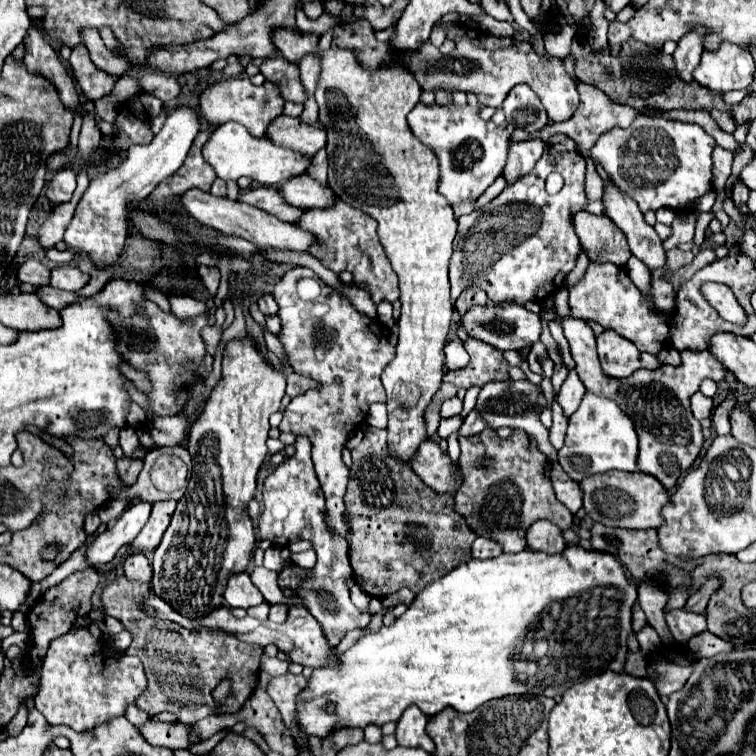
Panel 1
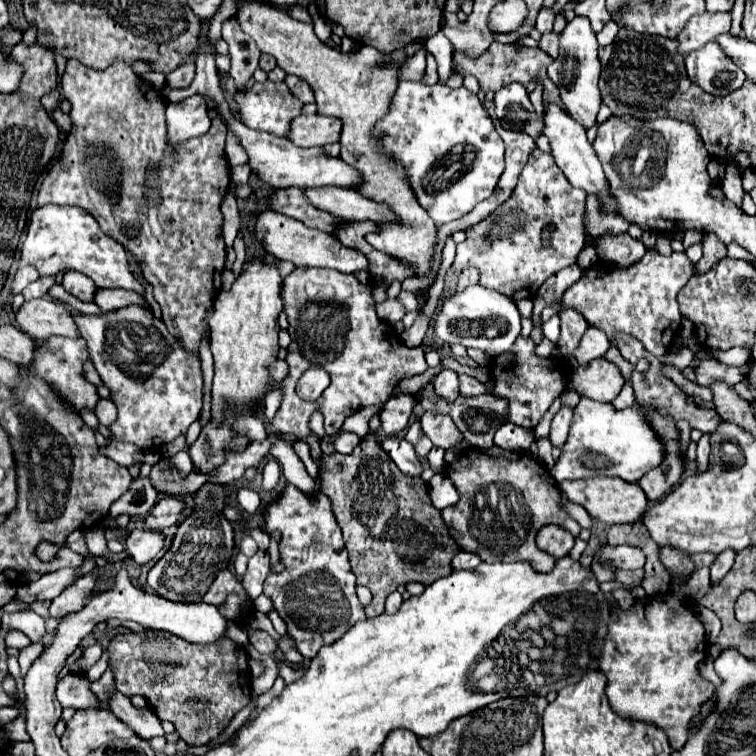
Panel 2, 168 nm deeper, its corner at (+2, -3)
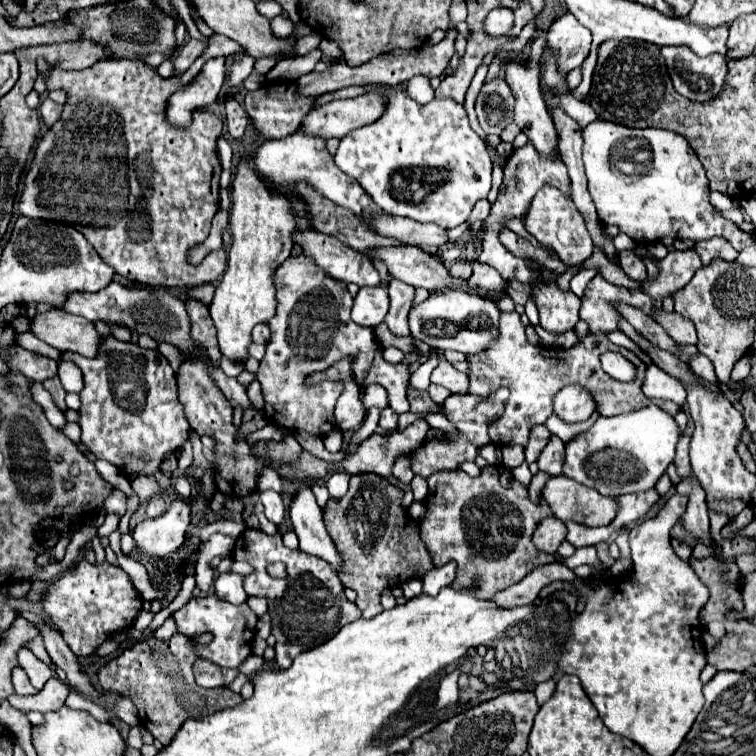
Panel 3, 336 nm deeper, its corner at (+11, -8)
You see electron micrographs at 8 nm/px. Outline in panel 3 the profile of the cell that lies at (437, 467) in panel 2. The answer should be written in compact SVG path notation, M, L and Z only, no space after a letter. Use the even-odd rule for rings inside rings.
M414 476L410 486L412 486L412 492L414 492L414 500L424 500L428 496L428 482L426 482L426 478Z

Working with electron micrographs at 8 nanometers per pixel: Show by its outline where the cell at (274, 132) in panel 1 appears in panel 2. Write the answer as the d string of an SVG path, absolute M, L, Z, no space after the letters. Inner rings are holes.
M299 115L291 123L289 139L301 147L317 147L335 143L341 137L343 121L327 115Z

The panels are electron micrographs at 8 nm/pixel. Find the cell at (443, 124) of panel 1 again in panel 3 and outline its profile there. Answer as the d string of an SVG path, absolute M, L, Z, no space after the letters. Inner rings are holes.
M396 88L388 94L388 104L384 104L384 116L380 116L380 120L348 132L340 140L334 162L342 172L354 178L384 212L418 222L432 222L446 230L466 222L474 204L486 198L492 188L492 160L484 140L470 128L464 104L456 104L452 98L434 98L428 104L418 104L404 88Z

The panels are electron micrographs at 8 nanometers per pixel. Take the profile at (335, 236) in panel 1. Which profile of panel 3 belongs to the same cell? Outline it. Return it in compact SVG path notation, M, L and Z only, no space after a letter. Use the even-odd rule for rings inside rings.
M400 244L400 246L388 246L388 248L372 248L366 252L366 256L370 260L380 258L388 266L388 272L392 278L402 280L416 288L434 290L442 286L452 286L458 290L476 292L476 290L468 290L464 280L452 278L442 262L432 260L418 246Z

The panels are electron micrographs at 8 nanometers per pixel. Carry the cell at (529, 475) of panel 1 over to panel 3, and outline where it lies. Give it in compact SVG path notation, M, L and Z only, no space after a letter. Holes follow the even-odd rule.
M490 464L490 466L482 468L480 476L476 476L476 478L468 476L462 470L436 472L428 478L428 488L430 488L428 498L426 498L428 514L418 524L420 536L432 554L434 566L444 566L448 560L458 562L456 580L452 582L454 588L466 588L474 578L480 576L478 594L480 594L480 598L490 598L498 590L504 590L504 588L520 582L524 576L528 576L528 572L532 572L532 568L536 568L540 564L556 562L552 554L546 556L544 552L536 550L536 546L532 544L532 534L534 534L536 526L544 518L552 518L552 510L548 508L548 502L544 500L544 496L540 496L538 502L532 502L528 496L528 486L520 484L516 478L510 478L510 486L504 488L500 484L500 466Z

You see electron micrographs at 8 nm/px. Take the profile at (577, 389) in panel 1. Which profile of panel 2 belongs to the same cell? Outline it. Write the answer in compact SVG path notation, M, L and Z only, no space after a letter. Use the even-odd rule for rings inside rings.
M561 407L559 413L555 415L553 423L551 423L551 433L549 433L549 441L553 447L561 449L567 441L567 435L569 435L569 425L571 425L571 417L573 417L573 411L569 407Z

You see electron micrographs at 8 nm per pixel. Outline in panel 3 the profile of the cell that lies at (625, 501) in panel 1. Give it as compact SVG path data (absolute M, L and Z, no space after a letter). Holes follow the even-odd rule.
M566 476L550 478L542 488L542 496L562 522L574 520L584 526L608 526L618 512L616 498L600 496L594 488Z

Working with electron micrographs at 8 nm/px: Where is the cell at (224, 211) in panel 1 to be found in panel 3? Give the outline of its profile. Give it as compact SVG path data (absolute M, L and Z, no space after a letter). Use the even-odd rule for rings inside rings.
M296 230L292 234L292 240L294 240L294 244L298 244L302 248L302 254L312 258L314 264L318 268L322 268L328 276L342 280L346 284L354 282L358 286L380 286L380 274L374 268L374 264L362 252L354 252L352 248L344 246L338 238L332 238L328 234L320 234L320 232L314 232L314 230Z

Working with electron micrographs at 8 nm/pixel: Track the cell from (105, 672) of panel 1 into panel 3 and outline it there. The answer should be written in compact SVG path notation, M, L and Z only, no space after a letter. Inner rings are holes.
M52 676L38 694L24 694L24 696L12 694L8 698L8 702L12 704L12 708L16 708L24 714L32 712L32 710L38 710L41 713L54 712L54 710L60 710L64 706L68 692L70 692L70 688Z

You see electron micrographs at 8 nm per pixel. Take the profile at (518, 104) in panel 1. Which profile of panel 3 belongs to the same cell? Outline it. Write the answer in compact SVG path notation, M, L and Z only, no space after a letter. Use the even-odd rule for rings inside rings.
M496 78L482 86L476 100L476 114L486 134L500 136L502 130L512 124L514 96L504 78Z

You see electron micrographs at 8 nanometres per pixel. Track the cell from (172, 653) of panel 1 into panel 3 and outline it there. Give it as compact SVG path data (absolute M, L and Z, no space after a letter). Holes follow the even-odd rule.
M174 634L168 642L146 638L126 648L120 656L110 660L108 664L100 666L98 682L102 690L130 698L138 708L140 724L146 730L150 730L152 736L162 742L162 746L168 746L174 740L176 732L182 728L184 720L188 718L200 720L204 716L210 716L212 712L234 708L236 704L242 702L242 696L226 686L222 688L198 686L192 672L196 660L198 654L194 652L190 638L184 634Z

